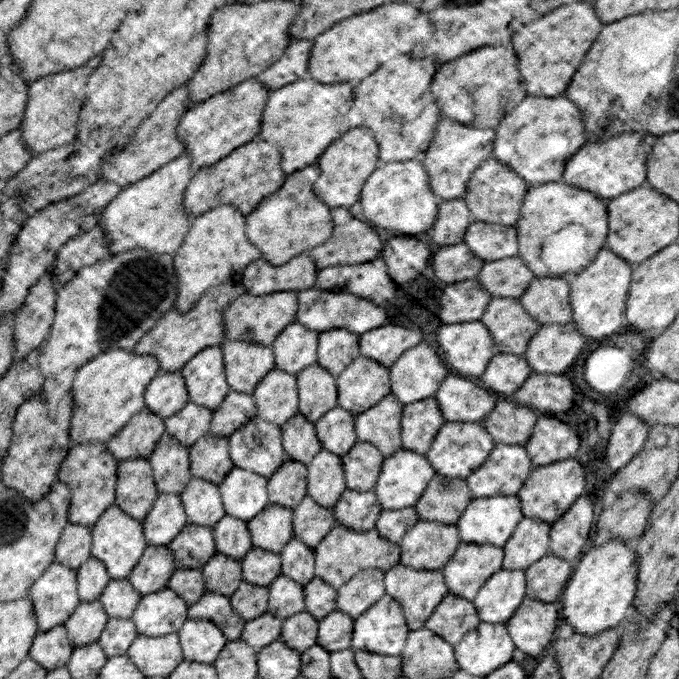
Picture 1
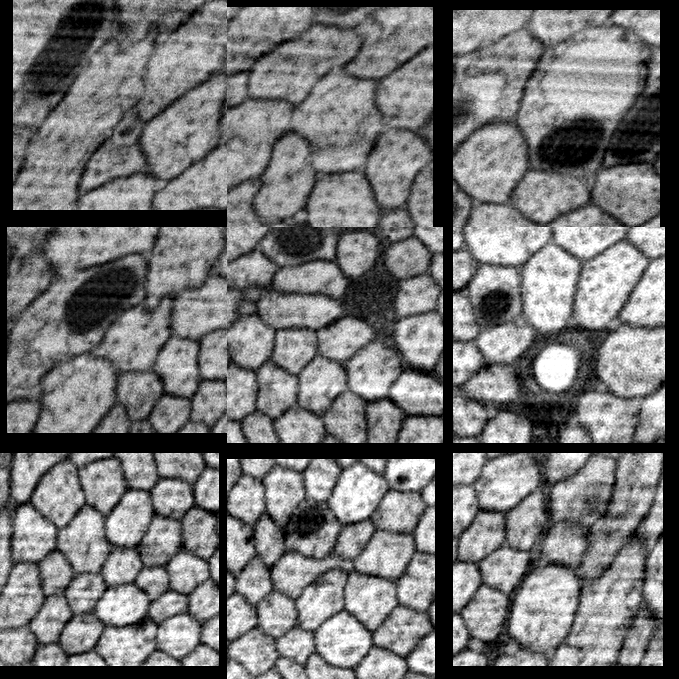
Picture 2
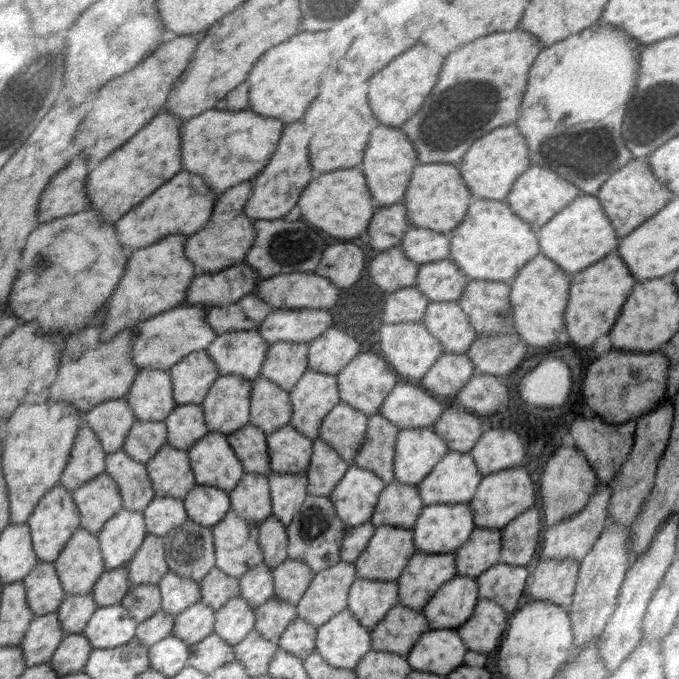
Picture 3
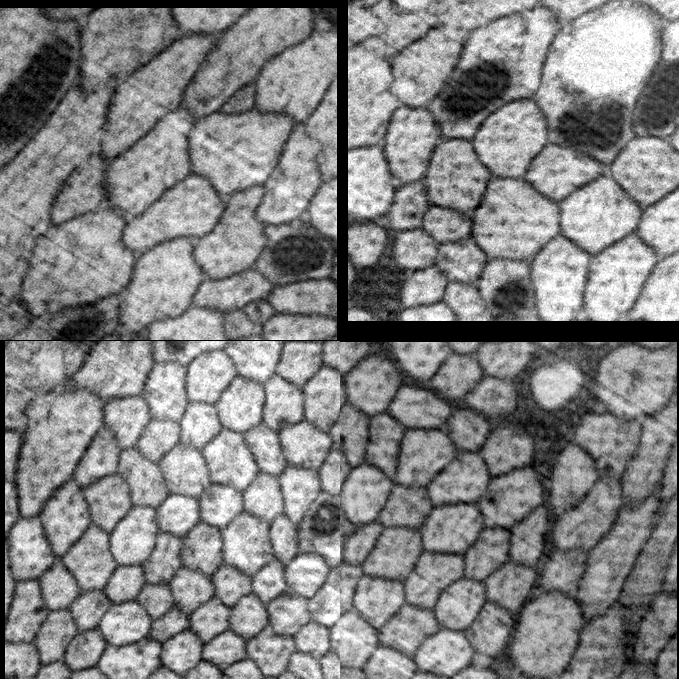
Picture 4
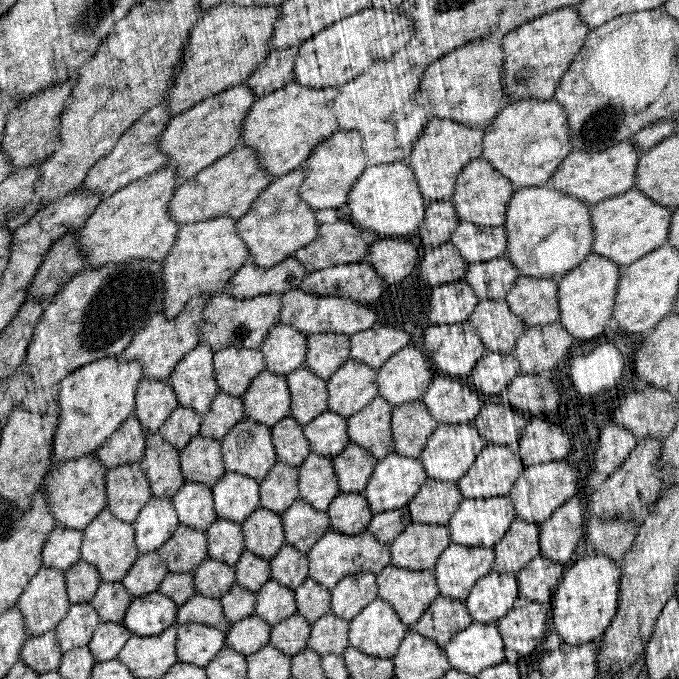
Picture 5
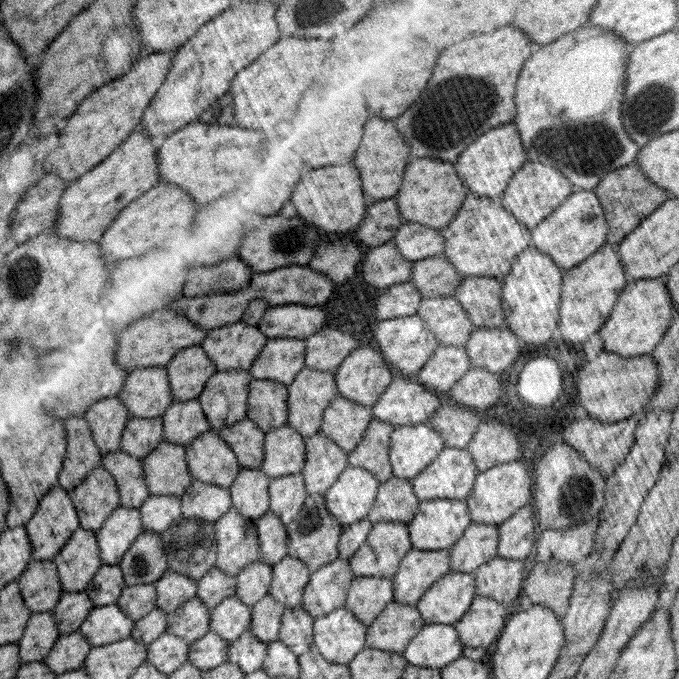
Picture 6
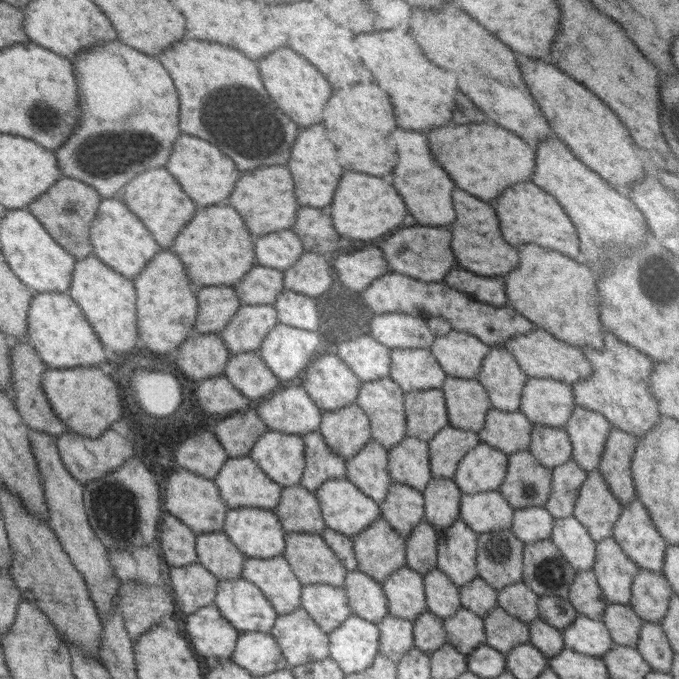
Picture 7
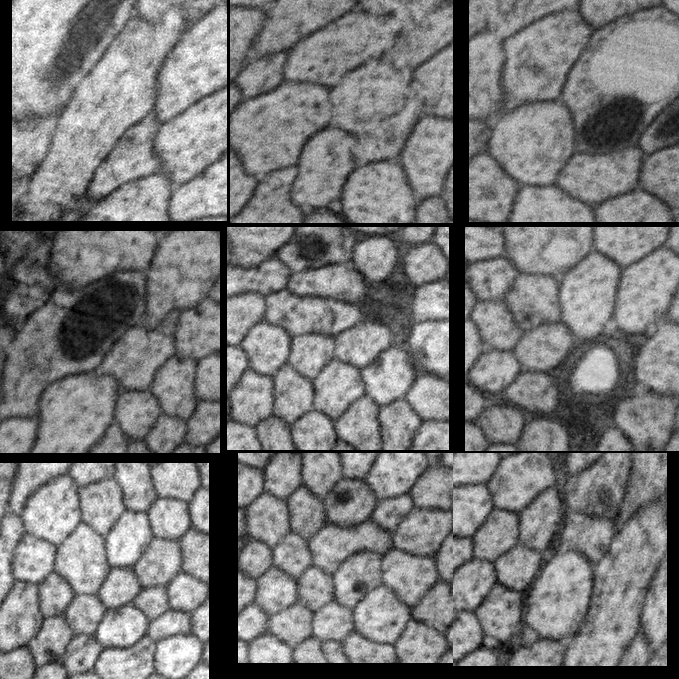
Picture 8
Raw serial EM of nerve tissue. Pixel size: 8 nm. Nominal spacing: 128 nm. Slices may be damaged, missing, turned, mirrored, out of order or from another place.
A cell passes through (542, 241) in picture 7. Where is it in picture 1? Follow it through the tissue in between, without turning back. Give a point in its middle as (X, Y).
(243, 178)

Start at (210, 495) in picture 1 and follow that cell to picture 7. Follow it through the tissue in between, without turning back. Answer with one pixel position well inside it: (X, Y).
(530, 525)

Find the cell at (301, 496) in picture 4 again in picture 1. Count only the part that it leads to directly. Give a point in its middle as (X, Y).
(327, 483)

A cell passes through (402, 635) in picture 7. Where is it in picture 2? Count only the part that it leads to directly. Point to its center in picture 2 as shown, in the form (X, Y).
(298, 644)

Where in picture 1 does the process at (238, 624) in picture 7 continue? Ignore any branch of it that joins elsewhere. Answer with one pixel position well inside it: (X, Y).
(502, 594)

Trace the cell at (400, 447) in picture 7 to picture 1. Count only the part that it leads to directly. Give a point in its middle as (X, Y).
(337, 432)

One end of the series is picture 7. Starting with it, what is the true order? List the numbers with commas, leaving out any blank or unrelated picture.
7, 6, 3, 4, 2, 8, 5, 1

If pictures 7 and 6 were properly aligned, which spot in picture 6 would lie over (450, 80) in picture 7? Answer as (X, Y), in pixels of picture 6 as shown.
(222, 86)

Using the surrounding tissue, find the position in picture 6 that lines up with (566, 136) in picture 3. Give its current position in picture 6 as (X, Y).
(572, 130)

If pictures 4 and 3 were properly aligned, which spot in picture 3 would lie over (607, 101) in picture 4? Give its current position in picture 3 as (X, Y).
(599, 120)

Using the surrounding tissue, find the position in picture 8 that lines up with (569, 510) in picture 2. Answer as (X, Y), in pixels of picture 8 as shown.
(573, 510)

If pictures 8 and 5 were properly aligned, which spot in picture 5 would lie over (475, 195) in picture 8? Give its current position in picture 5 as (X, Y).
(459, 199)

